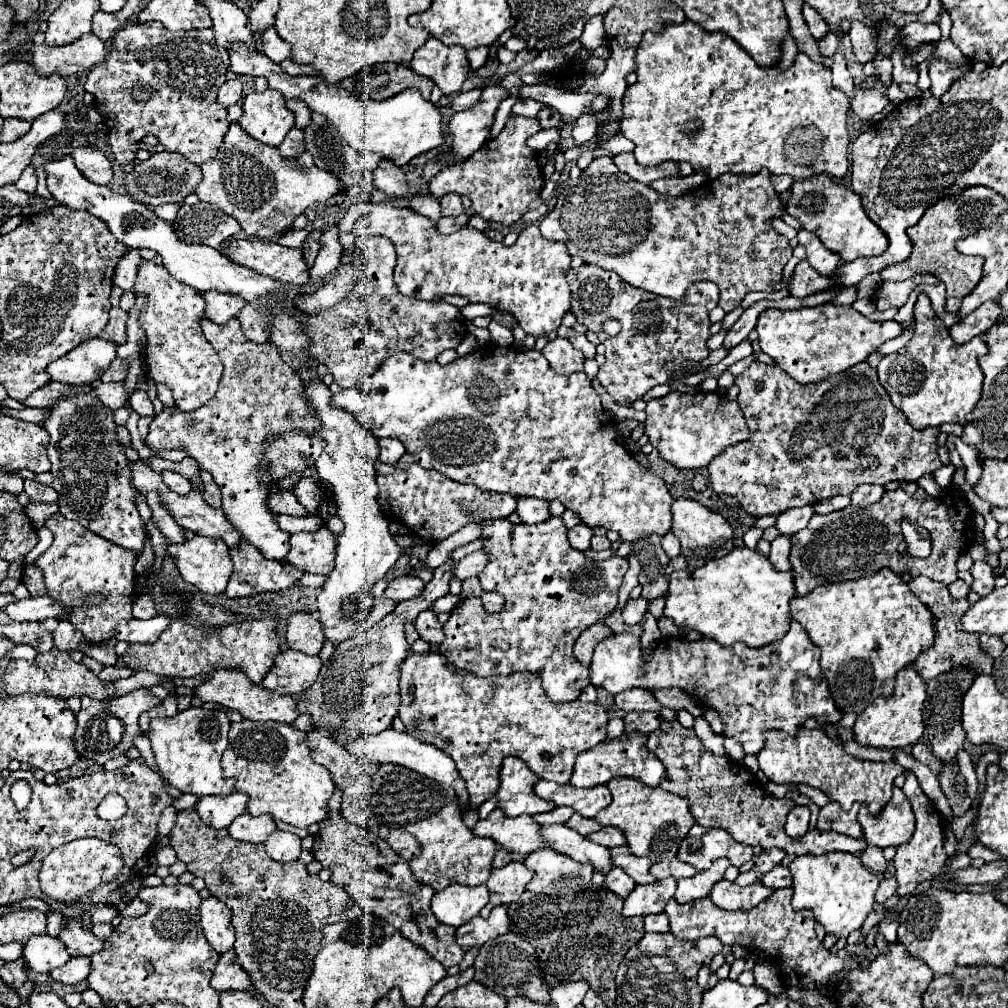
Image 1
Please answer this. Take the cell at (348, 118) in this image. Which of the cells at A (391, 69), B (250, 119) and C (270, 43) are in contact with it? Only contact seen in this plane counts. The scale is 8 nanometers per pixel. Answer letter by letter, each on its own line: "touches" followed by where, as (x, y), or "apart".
A: touches (384, 99)
B: touches (277, 91)
C: touches (269, 58)

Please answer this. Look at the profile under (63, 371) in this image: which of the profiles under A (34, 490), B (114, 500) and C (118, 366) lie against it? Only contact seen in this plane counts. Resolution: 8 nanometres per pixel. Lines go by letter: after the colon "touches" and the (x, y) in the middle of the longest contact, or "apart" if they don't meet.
A: apart
B: touches (83, 385)
C: touches (106, 369)

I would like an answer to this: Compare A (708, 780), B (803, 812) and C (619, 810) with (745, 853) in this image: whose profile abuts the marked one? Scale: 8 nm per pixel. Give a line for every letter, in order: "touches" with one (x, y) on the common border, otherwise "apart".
A: touches (725, 831)
B: apart
C: touches (683, 839)

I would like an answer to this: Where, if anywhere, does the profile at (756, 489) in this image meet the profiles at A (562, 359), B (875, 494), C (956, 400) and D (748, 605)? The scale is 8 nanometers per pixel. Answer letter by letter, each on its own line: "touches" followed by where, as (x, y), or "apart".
A: apart
B: touches (866, 483)
C: touches (897, 407)
D: apart

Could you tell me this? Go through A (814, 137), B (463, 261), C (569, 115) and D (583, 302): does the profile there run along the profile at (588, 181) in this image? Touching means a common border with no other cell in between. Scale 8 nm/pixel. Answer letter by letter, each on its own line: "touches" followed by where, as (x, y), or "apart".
A: touches (743, 174)
B: touches (554, 240)
C: apart
D: touches (652, 291)

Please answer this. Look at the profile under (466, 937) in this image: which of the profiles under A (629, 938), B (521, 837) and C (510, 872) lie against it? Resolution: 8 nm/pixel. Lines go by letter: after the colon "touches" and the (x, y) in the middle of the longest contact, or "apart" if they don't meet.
A: touches (508, 917)
B: apart
C: touches (491, 910)

